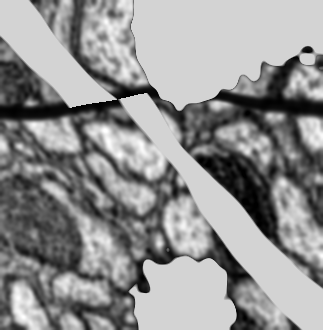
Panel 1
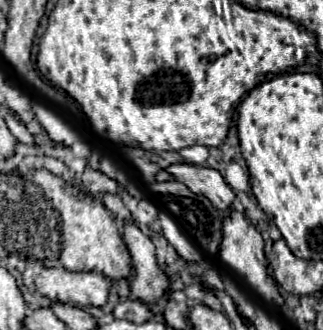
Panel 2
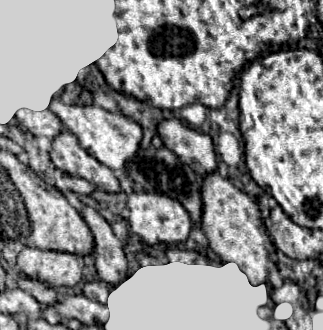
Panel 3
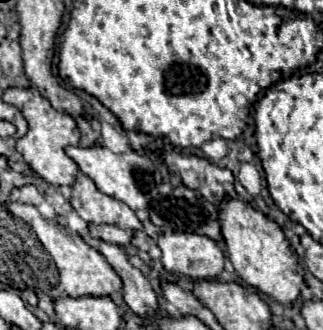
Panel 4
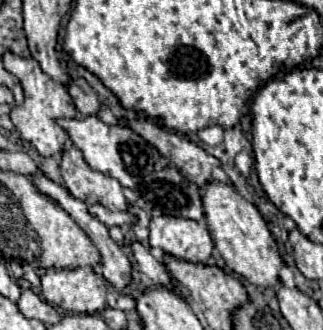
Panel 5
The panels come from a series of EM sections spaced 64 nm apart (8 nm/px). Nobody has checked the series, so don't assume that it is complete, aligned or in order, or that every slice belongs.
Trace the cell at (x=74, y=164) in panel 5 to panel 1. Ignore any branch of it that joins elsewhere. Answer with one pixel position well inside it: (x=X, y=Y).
(x=135, y=197)

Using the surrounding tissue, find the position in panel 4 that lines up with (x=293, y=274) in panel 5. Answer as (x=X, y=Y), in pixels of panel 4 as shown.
(x=308, y=280)

